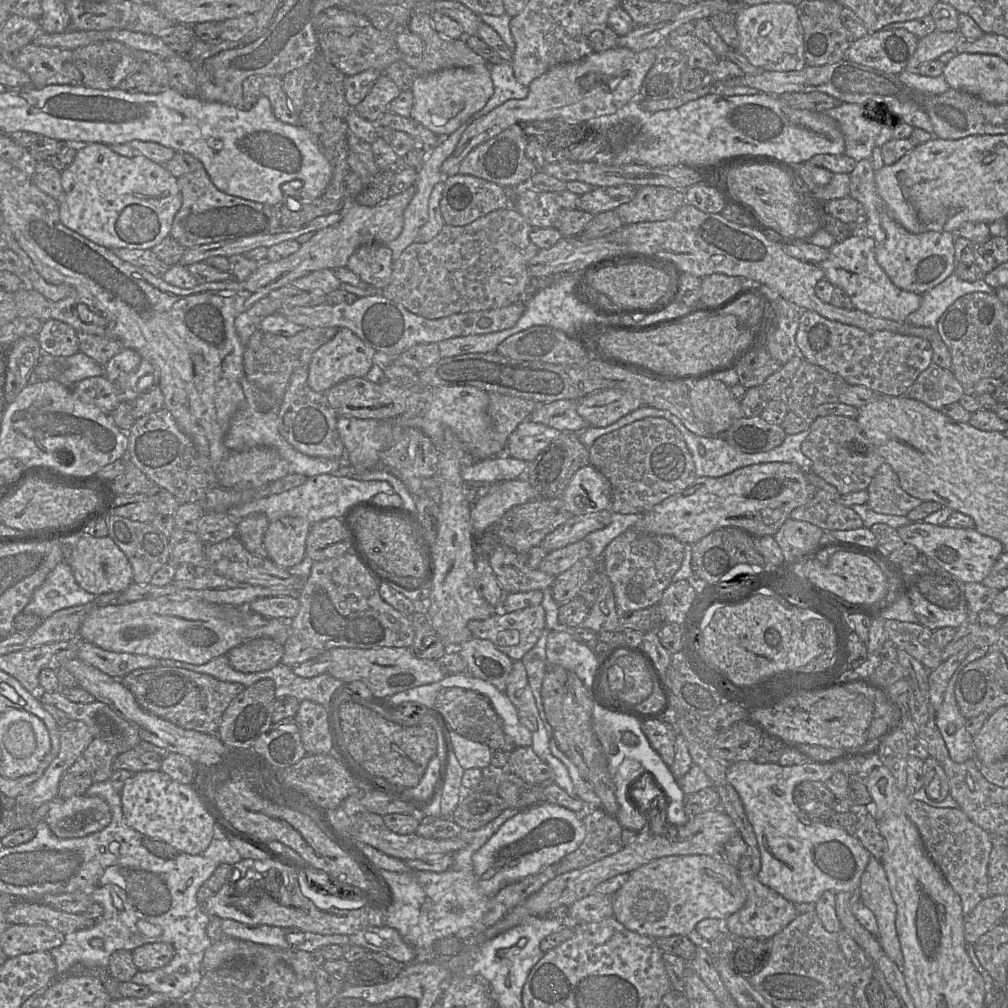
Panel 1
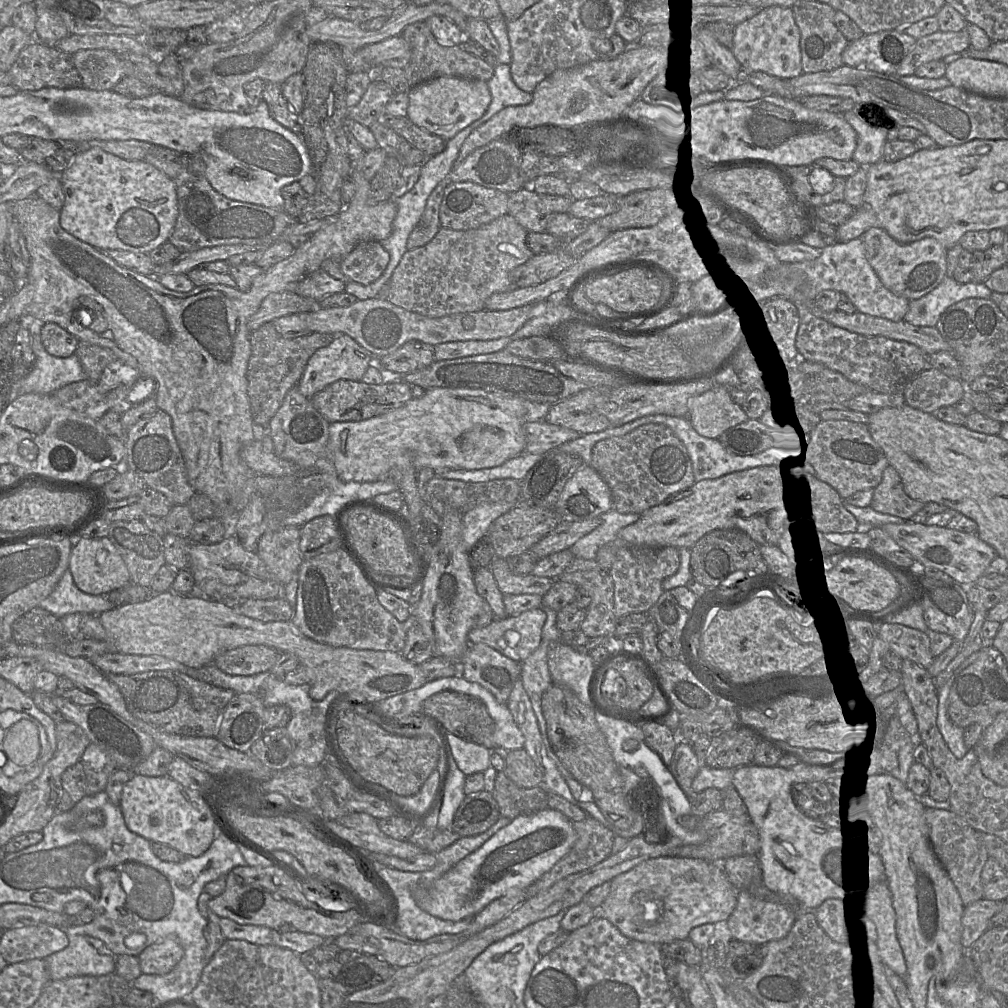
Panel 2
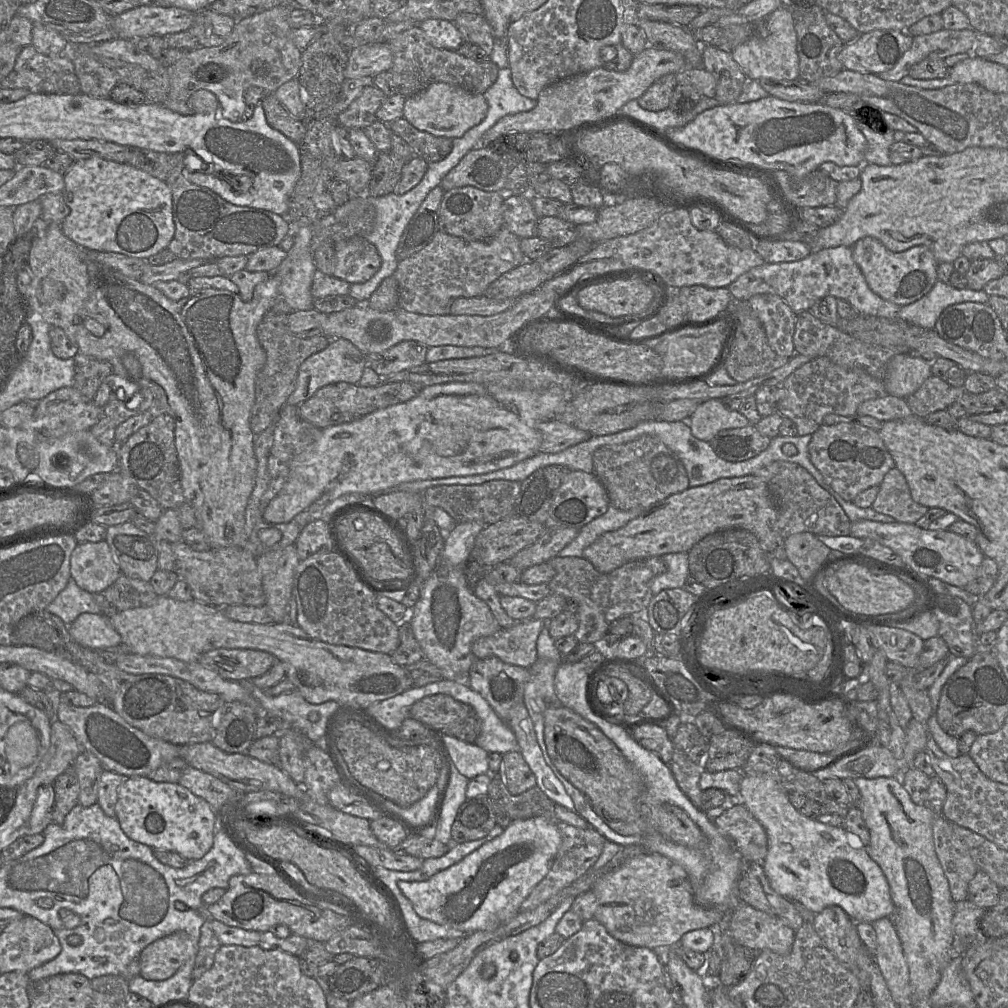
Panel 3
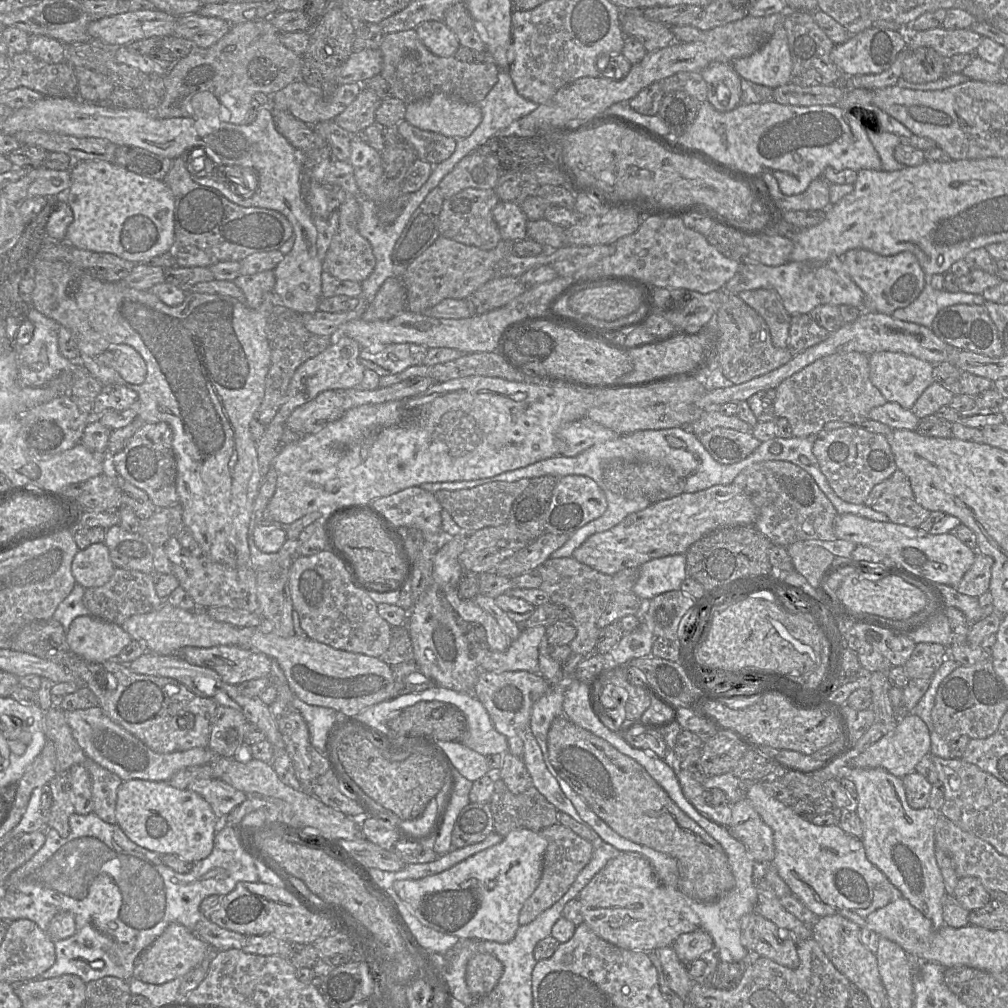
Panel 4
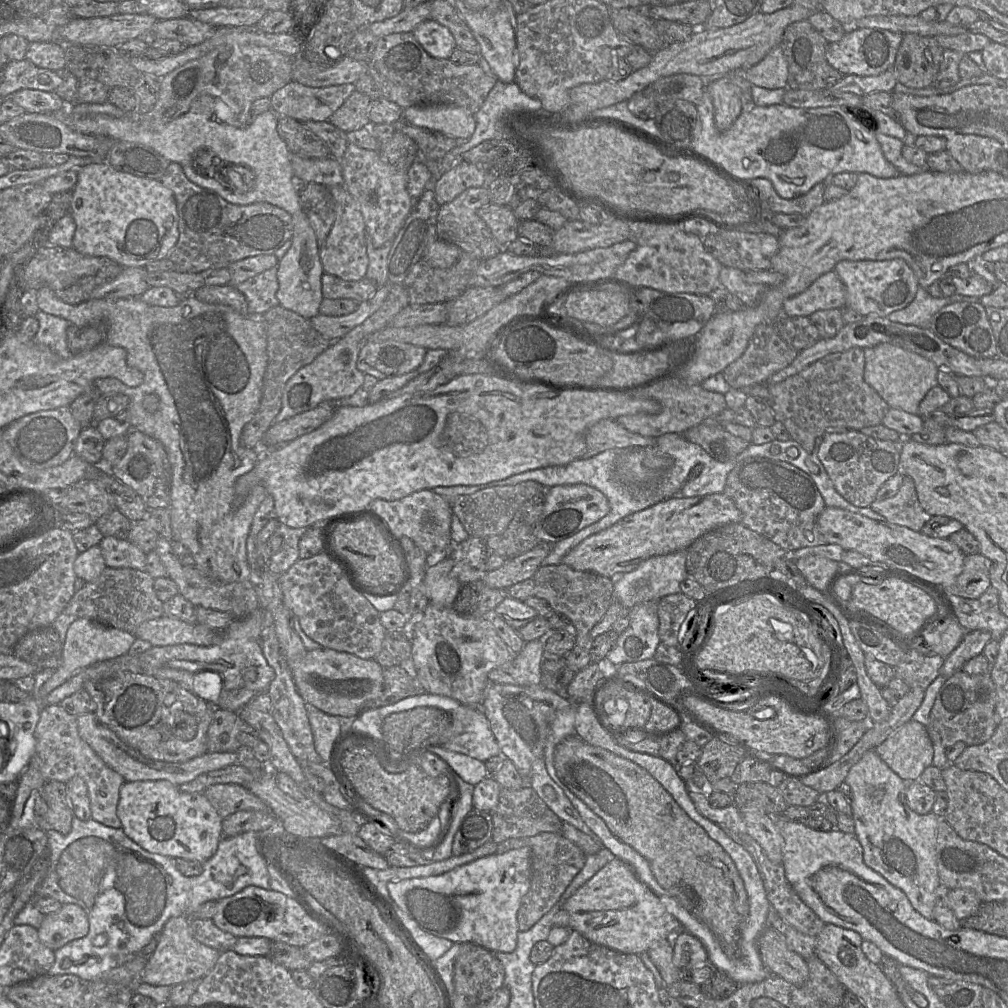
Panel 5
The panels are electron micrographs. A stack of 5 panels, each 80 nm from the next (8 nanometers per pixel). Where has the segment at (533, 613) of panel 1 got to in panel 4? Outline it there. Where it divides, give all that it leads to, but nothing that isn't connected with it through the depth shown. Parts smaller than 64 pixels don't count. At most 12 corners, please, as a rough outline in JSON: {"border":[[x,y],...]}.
{"border":[[546,627],[522,628],[504,652],[490,652],[480,672],[539,673]]}

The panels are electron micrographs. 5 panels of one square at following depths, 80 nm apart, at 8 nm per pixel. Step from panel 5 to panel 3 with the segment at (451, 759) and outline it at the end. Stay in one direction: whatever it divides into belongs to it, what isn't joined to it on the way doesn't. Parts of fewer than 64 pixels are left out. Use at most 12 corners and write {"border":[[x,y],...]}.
{"border":[[449,735],[441,741],[458,771],[472,779],[489,770],[489,753]]}

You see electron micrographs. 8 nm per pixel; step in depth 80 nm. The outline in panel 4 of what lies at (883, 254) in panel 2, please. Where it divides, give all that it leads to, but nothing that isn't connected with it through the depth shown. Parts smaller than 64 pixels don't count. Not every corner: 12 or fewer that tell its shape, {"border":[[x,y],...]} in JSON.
{"border":[[841,256],[866,309],[891,315],[926,285],[916,256]]}

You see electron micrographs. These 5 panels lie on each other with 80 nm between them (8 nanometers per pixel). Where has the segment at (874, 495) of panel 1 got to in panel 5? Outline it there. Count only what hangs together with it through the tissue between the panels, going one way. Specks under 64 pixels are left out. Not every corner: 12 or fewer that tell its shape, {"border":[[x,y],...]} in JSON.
{"border":[[913,480],[870,508],[886,521],[920,532],[931,515]]}

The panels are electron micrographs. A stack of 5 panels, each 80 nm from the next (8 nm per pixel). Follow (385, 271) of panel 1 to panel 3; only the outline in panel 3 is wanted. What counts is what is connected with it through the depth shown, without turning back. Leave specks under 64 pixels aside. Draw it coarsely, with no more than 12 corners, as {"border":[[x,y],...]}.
{"border":[[363,236],[335,242],[333,276],[349,284],[370,280],[381,267]]}

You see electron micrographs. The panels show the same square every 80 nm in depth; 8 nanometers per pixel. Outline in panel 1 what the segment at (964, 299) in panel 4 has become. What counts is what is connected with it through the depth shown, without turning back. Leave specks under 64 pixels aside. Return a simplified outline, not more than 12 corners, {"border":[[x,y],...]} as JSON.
{"border":[[952,273],[922,294],[906,321],[936,328],[939,318],[961,296],[992,293],[983,278],[968,282]]}

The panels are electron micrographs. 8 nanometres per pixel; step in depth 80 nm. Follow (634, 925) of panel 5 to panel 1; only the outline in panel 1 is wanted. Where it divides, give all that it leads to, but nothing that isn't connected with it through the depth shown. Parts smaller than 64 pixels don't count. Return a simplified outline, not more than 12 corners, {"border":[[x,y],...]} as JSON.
{"border":[[675,855],[632,871],[613,917],[653,939],[688,936],[746,902],[738,869]]}

